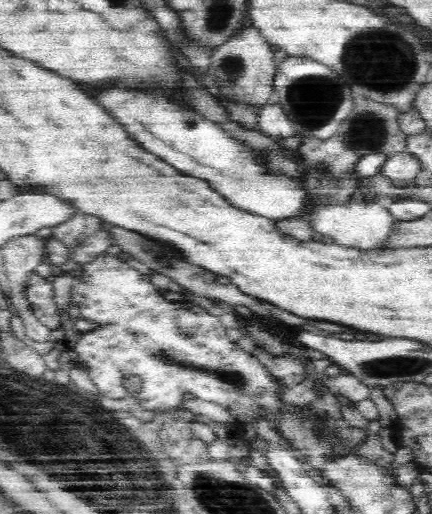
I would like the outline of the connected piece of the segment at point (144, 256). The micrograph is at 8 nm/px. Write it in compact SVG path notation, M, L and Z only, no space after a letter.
M110 226L110 231L114 233L114 237L118 238L118 244L126 250L126 252L130 252L134 258L138 258L140 262L144 262L144 264L148 264L152 273L162 273L166 276L171 277L175 282L180 284L184 290L191 291L200 296L206 296L206 298L214 298L214 300L221 305L230 304L232 306L236 306L238 304L247 306L252 310L252 312L257 313L259 315L264 315L269 318L272 318L273 321L281 321L290 326L298 326L300 330L306 331L316 331L316 330L326 330L327 332L352 332L356 336L364 336L365 334L359 334L354 329L349 327L340 327L338 324L330 324L325 321L318 321L312 319L305 319L301 316L296 316L290 314L290 312L285 311L284 309L274 307L272 304L265 303L262 300L253 299L251 296L245 295L243 292L240 292L236 286L232 283L224 284L224 286L220 286L213 282L213 276L215 273L210 273L206 271L205 268L200 266L188 264L184 262L177 254L174 254L171 248L165 247L163 244L157 243L155 240L150 240L141 234L138 234L134 231L129 231L128 229L116 226Z

